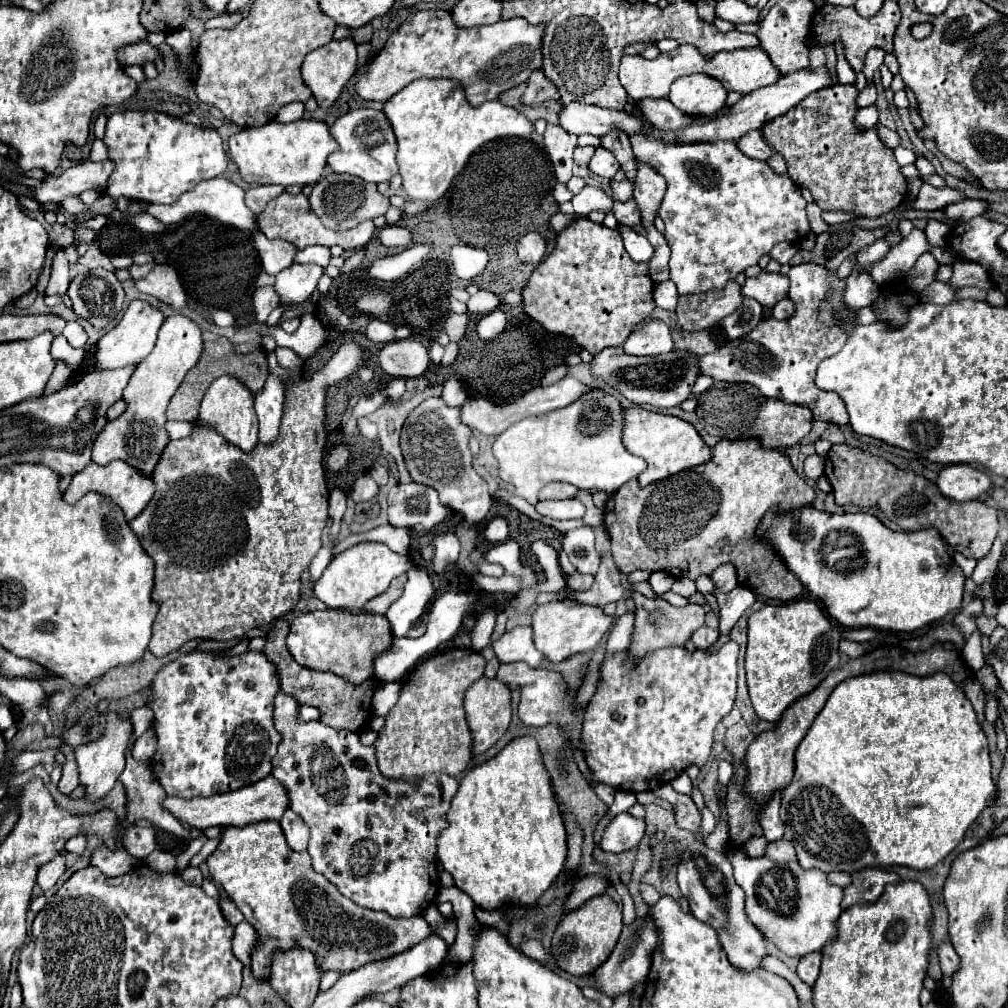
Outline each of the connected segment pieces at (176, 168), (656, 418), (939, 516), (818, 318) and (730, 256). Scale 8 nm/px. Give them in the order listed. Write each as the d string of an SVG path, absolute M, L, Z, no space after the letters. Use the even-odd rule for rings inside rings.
M155 109L113 113L107 121L103 141L109 149L109 159L115 165L105 187L105 193L113 201L127 197L131 201L167 205L179 199L181 193L193 189L199 181L219 177L229 163L217 131L189 125Z
M643 407L623 409L623 445L627 447L627 451L647 461L647 469L637 477L641 487L665 479L683 469L701 465L705 463L705 459L711 459L711 449L705 445L705 441L699 437L691 423L679 417L647 411Z
M833 445L825 457L825 473L833 485L833 495L839 505L853 503L859 507L879 507L889 521L903 531L937 529L939 535L951 545L951 549L971 559L983 559L997 537L997 511L981 501L957 503L943 497L935 483L911 471L901 471L883 457L875 457L869 451L849 445Z
M801 263L789 269L791 289L789 297L795 301L795 315L787 321L763 319L749 335L729 341L725 347L715 353L701 357L701 375L711 377L713 381L739 381L755 385L765 397L777 397L785 403L805 405L813 411L815 419L847 425L849 415L841 397L833 391L821 391L815 387L817 365L841 351L847 343L849 329L855 329L855 311L845 307L841 311L843 321L835 321L831 303L827 299L827 285L833 281L831 273L817 263Z
M649 131L645 133L637 133L633 137L629 137L631 141L631 147L633 147L633 153L635 153L635 159L639 163L649 163L653 165L665 179L667 179L667 193L661 201L661 207L659 207L659 217L663 219L665 223L665 239L671 247L671 261L669 261L669 267L671 267L671 281L677 285L677 291L679 295L695 295L695 293L705 293L705 291L711 291L711 289L721 289L725 287L729 281L733 281L737 277L737 273L745 271L747 267L751 265L757 265L757 261L767 255L777 243L783 243L783 241L789 241L789 243L799 243L807 233L809 233L809 219L807 219L807 213L805 213L805 199L801 195L801 189L791 181L789 175L777 175L767 163L763 161L757 161L757 159L751 159L747 155L743 155L739 151L739 147L735 147L733 141L715 141L715 143L691 143L691 145L667 145L659 139L653 139Z

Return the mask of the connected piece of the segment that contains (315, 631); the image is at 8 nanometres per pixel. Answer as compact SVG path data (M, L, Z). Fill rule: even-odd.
M311 611L303 613L293 619L291 631L287 635L287 647L297 663L317 669L317 671L333 671L351 683L363 683L367 677L373 677L373 657L385 651L391 643L391 629L383 615L369 615L369 613L351 613L351 611Z

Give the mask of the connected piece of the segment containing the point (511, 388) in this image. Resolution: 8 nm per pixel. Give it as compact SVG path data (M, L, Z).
M501 305L499 309L507 315L505 331L499 337L483 343L465 341L463 337L459 341L459 357L453 365L429 363L429 369L423 375L429 387L441 385L455 375L459 381L463 381L469 397L485 397L493 403L509 403L529 389L537 387L541 383L541 377L551 367L563 363L565 353L579 353L579 347L573 341L561 335L551 335L539 323L529 319L521 307Z

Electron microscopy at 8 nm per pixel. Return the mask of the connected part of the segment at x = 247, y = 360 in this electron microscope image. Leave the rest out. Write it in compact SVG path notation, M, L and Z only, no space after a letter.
M203 331L203 353L201 353L201 359L197 361L197 367L193 367L185 375L185 381L181 383L181 387L173 395L173 399L169 403L169 409L167 409L169 421L195 421L205 391L209 389L213 379L217 379L221 375L231 375L231 377L239 379L253 395L257 395L257 391L261 391L261 387L263 387L263 383L265 383L265 379L269 375L267 373L265 351L255 351L255 353L249 353L249 355L237 355L233 351L233 343L231 341L227 341L225 337L219 337L219 335L211 333L211 331Z

